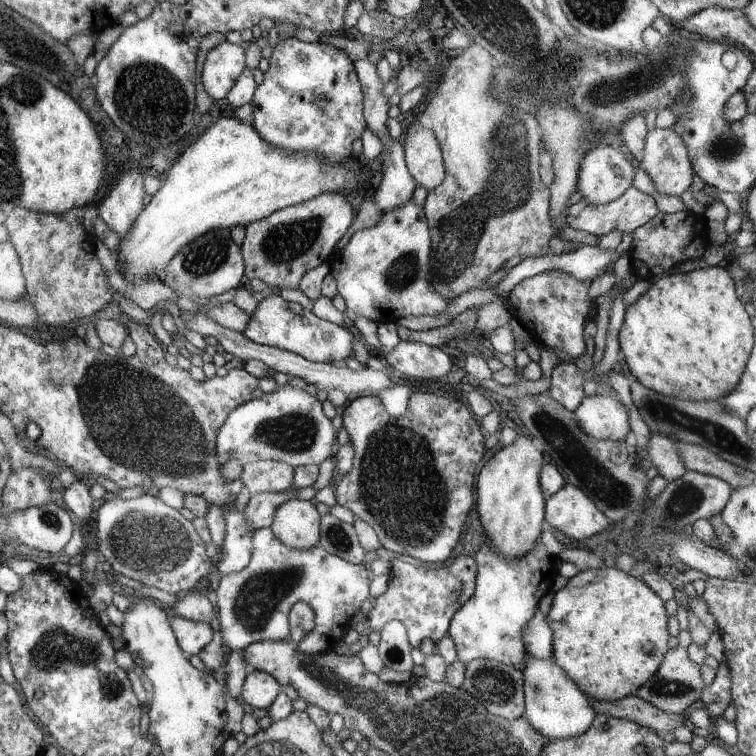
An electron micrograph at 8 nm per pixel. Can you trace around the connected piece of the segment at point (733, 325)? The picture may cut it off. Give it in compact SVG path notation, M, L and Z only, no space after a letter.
M723 265L678 272L651 282L650 288L627 307L618 334L619 348L629 374L646 388L667 397L691 401L724 398L738 386L755 344L752 319L744 306L745 303L736 295L734 280Z

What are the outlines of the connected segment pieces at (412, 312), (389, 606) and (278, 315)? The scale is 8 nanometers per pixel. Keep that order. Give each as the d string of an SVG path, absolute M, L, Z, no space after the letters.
M414 200L398 206L394 210L383 212L378 226L362 228L354 231L347 238L337 256L328 263L332 268L336 280L338 293L346 304L346 314L354 322L356 317L366 317L378 325L382 322L396 324L399 318L408 316L446 316L451 300L446 300L438 292L434 292L428 278L430 268L430 254L432 254L432 241L427 217L424 216L424 207L418 206Z
M456 556L450 566L422 568L394 559L389 571L388 590L372 602L372 609L362 623L363 631L380 632L390 621L400 621L407 628L410 644L418 648L424 640L437 643L448 635L456 611L475 594L476 562L470 556Z
M275 293L266 296L259 303L256 312L250 315L248 328L243 333L259 345L279 348L320 364L330 364L336 361L336 358L348 358L354 352L354 346L352 346L354 336L350 330L336 326L334 323L330 324L309 310L305 310L304 314L294 314L288 302Z

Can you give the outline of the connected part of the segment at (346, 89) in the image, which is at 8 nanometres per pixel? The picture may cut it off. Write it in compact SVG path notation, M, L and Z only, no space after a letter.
M287 38L280 44L273 43L273 54L269 58L269 68L263 73L264 80L255 90L251 100L254 113L252 124L276 148L296 154L296 152L314 152L320 158L342 164L352 154L354 140L366 130L363 112L364 91L355 63L344 50L338 50L332 44L324 42L305 43L296 38Z

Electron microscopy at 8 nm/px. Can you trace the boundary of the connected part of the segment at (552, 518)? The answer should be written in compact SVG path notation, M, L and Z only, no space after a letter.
M565 483L558 492L547 497L548 526L566 536L580 542L608 528L609 518L583 489Z

